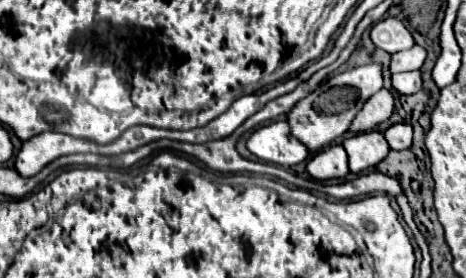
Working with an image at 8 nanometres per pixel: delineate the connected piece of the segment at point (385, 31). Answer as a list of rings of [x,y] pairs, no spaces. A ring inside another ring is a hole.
[[[386,18],[386,20],[376,22],[370,30],[370,40],[376,48],[380,48],[388,54],[408,50],[414,46],[412,32],[410,32],[408,24],[398,18]]]

